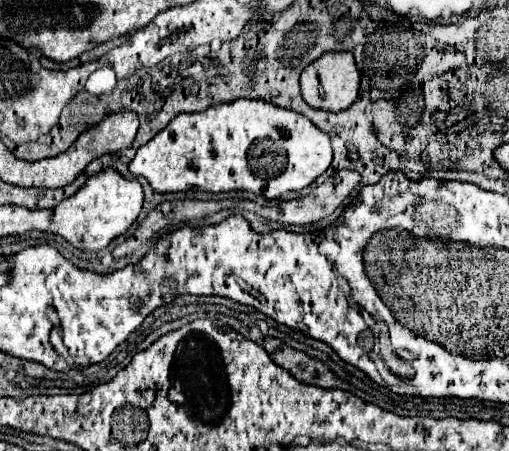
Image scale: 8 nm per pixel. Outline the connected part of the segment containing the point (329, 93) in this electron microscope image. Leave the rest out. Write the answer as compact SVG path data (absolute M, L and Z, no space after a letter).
M324 53L320 59L310 63L302 71L300 87L302 87L304 101L314 109L342 111L350 107L352 101L356 101L358 89L360 89L360 73L356 69L352 53Z

